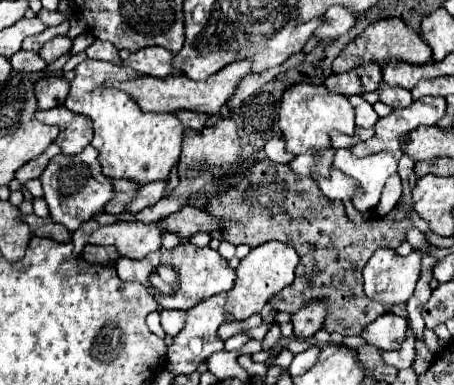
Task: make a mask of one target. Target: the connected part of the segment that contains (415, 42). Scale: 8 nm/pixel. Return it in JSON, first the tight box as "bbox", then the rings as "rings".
{"bbox":[332,19,432,73],"rings":[[[382,19],[382,21],[376,21],[372,25],[366,27],[366,31],[356,37],[332,63],[332,71],[334,73],[346,73],[362,63],[368,63],[368,61],[374,61],[374,63],[380,63],[384,65],[388,59],[398,59],[398,61],[406,61],[406,63],[412,63],[412,65],[424,65],[428,63],[432,57],[432,49],[428,47],[428,43],[424,43],[404,21],[400,19]]]}

